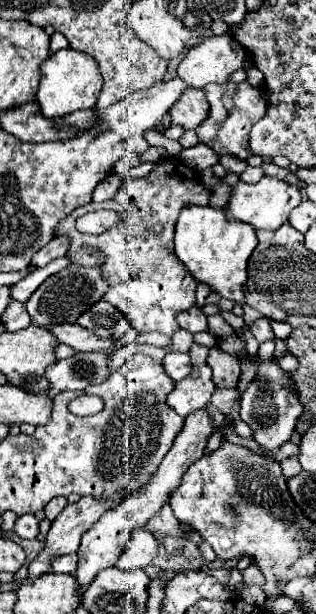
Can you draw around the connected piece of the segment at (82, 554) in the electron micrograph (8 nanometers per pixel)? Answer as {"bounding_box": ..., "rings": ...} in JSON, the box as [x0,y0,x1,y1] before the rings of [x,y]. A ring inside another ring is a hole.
{"bounding_box":[75,409,213,593],"rings":[[[199,409],[199,411],[191,413],[189,417],[185,417],[183,431],[179,431],[179,435],[175,437],[171,451],[167,453],[163,463],[157,467],[151,481],[145,487],[141,487],[139,491],[133,491],[119,507],[107,511],[103,515],[103,519],[99,519],[99,523],[95,523],[95,527],[91,527],[91,531],[87,531],[87,535],[83,535],[81,547],[77,551],[79,565],[77,565],[77,573],[75,573],[75,579],[79,583],[81,593],[85,591],[85,587],[89,587],[89,583],[95,579],[95,575],[101,569],[115,565],[119,553],[123,551],[123,547],[127,543],[127,535],[133,529],[143,527],[151,517],[155,517],[161,511],[161,507],[165,503],[169,503],[169,497],[175,491],[175,487],[179,487],[183,473],[189,469],[191,463],[195,463],[203,457],[203,449],[207,445],[207,439],[211,437],[211,433],[213,433],[213,421],[205,409]]]}

